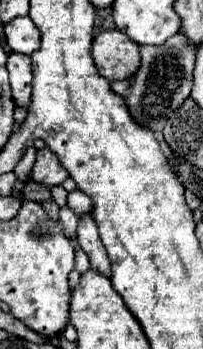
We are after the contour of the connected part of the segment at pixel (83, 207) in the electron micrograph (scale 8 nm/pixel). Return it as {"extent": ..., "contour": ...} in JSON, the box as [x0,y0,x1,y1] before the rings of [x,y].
{"extent":[67,190,91,216],"contour":[[[75,190],[75,192],[71,192],[69,194],[69,202],[67,202],[67,206],[79,216],[81,212],[91,212],[91,200],[83,194],[83,192],[79,192],[79,190]]]}

